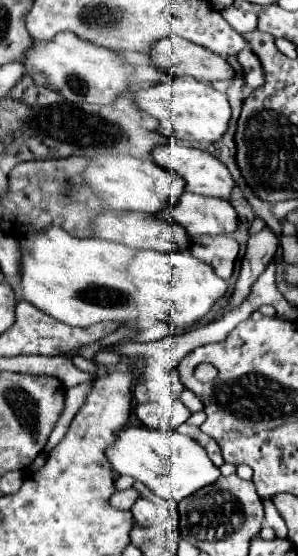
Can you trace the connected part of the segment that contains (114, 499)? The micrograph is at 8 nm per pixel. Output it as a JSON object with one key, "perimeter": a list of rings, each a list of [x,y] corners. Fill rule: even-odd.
{"perimeter":[[[125,489],[125,491],[113,493],[111,499],[109,499],[109,505],[111,507],[117,507],[121,511],[127,511],[127,509],[131,509],[131,505],[135,503],[137,497],[139,497],[139,493],[135,489]]]}

